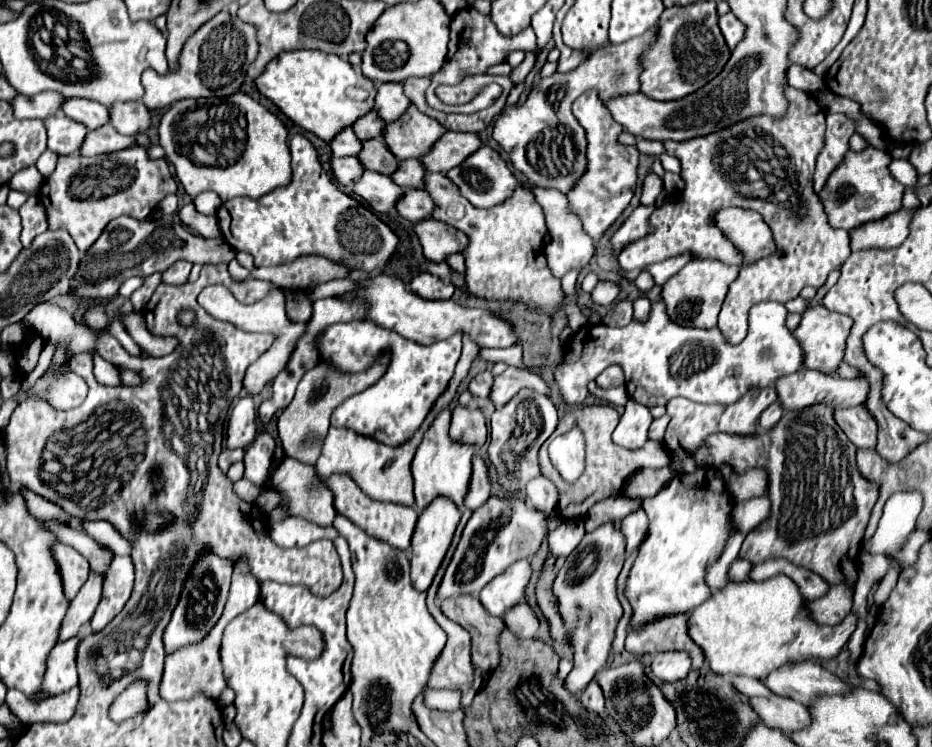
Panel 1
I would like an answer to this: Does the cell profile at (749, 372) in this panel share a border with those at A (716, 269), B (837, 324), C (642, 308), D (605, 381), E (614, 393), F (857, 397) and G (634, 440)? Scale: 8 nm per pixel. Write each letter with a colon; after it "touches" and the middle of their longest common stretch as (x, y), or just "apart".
A: touches (682, 325)
B: touches (799, 345)
C: touches (647, 318)
D: touches (616, 365)
E: touches (588, 388)
F: touches (787, 375)
G: touches (640, 402)

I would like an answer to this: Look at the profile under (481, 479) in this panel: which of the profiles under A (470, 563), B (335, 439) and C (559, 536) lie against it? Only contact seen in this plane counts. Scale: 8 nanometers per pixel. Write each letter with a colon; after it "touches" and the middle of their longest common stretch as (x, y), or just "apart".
A: touches (481, 505)
B: apart
C: apart

